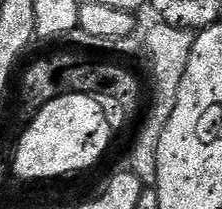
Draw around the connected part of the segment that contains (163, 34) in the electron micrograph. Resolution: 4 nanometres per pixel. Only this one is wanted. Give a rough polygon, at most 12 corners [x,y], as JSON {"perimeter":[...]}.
{"perimeter":[[156,23],[145,37],[153,106],[128,168],[157,184],[163,127],[191,59],[192,29]]}

